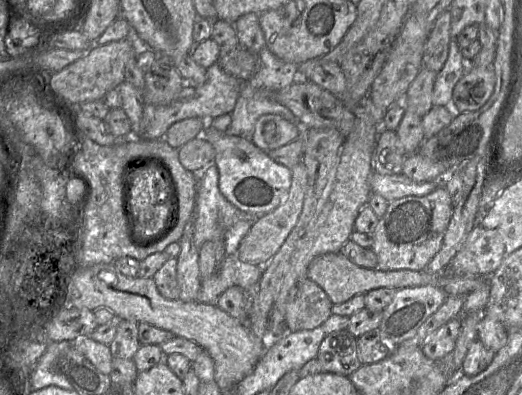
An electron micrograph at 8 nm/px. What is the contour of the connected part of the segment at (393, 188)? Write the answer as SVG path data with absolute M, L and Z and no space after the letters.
M373 172L370 176L371 193L381 195L388 202L407 196L425 196L442 185L442 181L415 182L402 174L381 175Z

